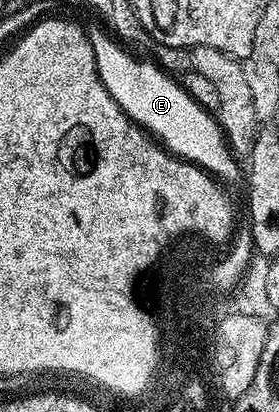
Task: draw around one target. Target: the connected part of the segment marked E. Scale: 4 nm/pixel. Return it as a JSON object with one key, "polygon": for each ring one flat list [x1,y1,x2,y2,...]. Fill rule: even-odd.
{"polygon":[[92,28,89,36,99,78,109,95,113,95,113,99,131,120,158,138,174,156,210,171,220,182,228,183,238,177,240,180,240,162,227,148,227,139,218,120,208,110,193,103,193,99,189,99,182,84,172,74,150,60,138,61,133,54,122,49,124,46,106,28,98,28]]}

